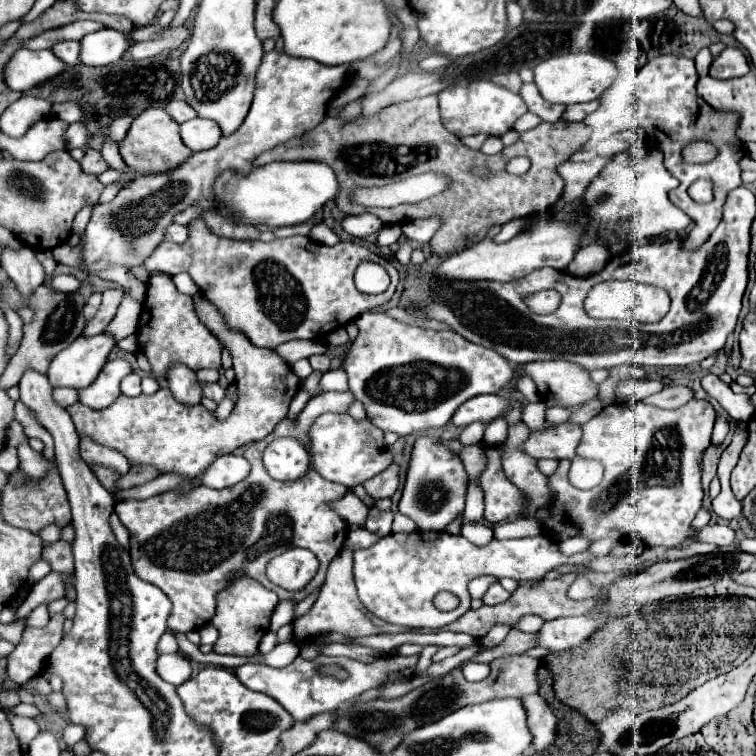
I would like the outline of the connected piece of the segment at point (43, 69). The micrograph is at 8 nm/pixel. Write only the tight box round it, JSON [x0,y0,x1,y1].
[4,49,66,91]

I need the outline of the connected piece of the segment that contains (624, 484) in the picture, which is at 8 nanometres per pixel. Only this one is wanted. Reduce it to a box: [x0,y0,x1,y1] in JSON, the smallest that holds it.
[548,399,736,547]

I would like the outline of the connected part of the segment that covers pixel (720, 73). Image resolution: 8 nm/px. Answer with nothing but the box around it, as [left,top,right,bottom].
[710,47,750,79]

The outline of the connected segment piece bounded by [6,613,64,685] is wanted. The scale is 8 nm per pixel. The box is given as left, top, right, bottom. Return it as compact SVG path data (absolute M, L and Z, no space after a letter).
M56 613L56 615L50 615L50 621L46 627L42 629L26 627L24 629L20 643L6 657L8 661L6 671L18 685L42 673L52 649L62 639L62 625L64 625L64 615Z

